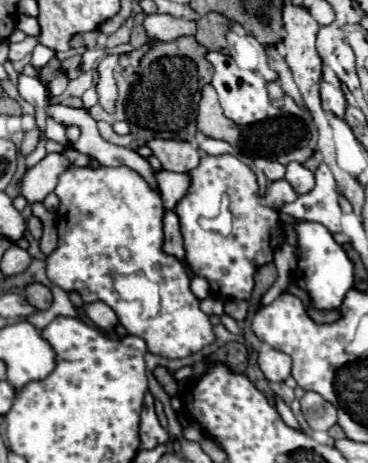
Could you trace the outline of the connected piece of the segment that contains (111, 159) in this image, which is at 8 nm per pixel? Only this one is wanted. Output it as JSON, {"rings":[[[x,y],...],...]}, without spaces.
{"rings":[[[47,102],[47,114],[61,124],[75,124],[81,128],[81,136],[77,142],[69,144],[71,148],[75,148],[81,154],[91,156],[101,166],[123,166],[125,164],[125,166],[133,168],[135,172],[139,172],[143,178],[147,178],[147,182],[153,188],[157,188],[157,182],[153,178],[153,168],[149,166],[149,162],[133,150],[127,150],[127,148],[121,148],[121,146],[115,146],[115,144],[103,140],[97,130],[95,120],[83,108],[75,110],[75,108],[67,108],[63,104]]]}

